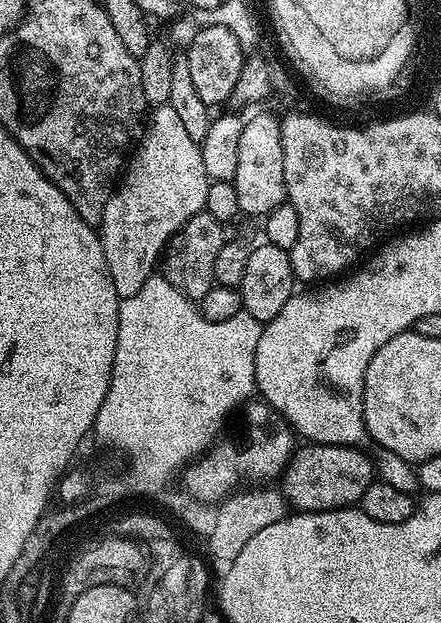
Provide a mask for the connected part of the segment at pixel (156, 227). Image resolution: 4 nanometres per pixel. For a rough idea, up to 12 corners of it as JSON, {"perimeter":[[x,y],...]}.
{"perimeter":[[169,103],[99,225],[121,300],[205,211],[199,141]]}

